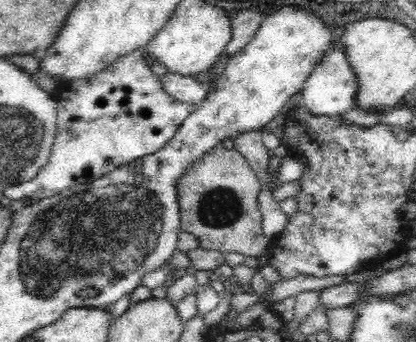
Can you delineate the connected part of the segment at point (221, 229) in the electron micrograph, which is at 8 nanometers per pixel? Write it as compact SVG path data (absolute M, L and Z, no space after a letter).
M222 144L212 148L210 153L197 161L177 183L178 204L181 215L181 231L198 238L200 248L217 250L218 252L239 252L245 256L254 256L267 253L269 239L264 235L262 212L258 207L258 196L261 184L256 174L250 169L244 156L236 149L227 149Z

